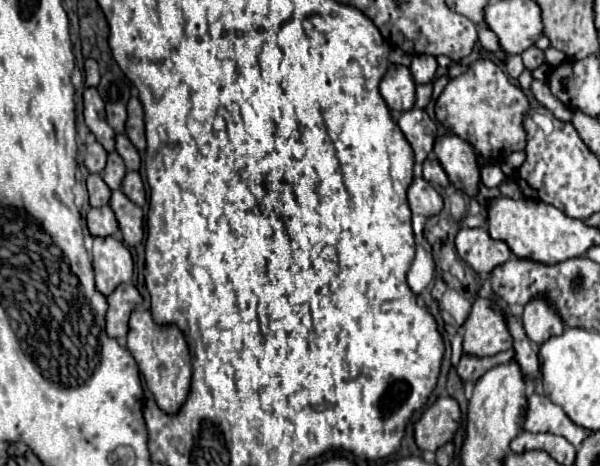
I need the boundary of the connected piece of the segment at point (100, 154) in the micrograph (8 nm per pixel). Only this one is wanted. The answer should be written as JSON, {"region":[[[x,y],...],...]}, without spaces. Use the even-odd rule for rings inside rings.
{"region":[[[91,143],[87,145],[85,151],[85,167],[89,169],[89,173],[101,173],[107,161],[107,153],[99,143]]]}

